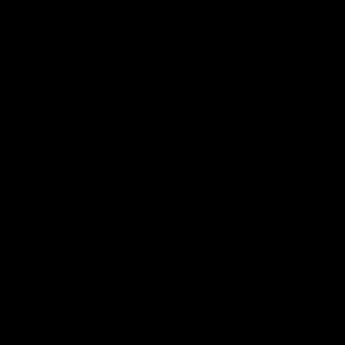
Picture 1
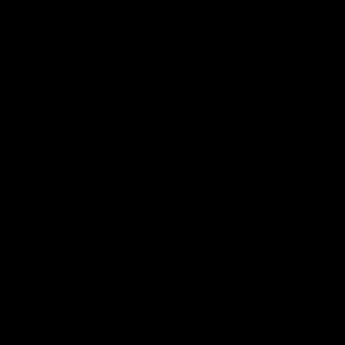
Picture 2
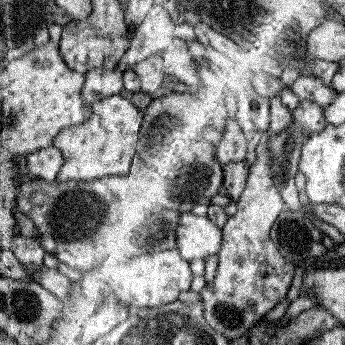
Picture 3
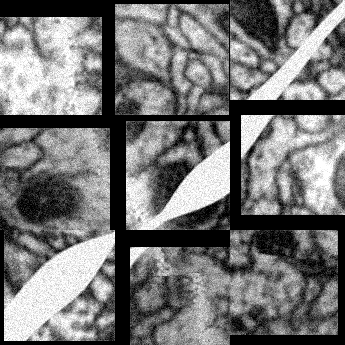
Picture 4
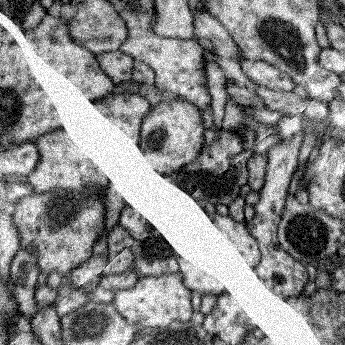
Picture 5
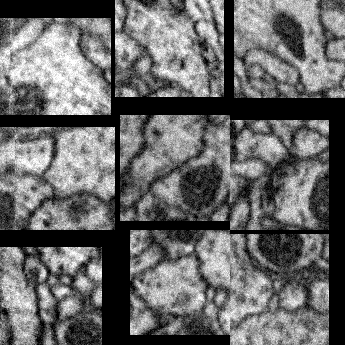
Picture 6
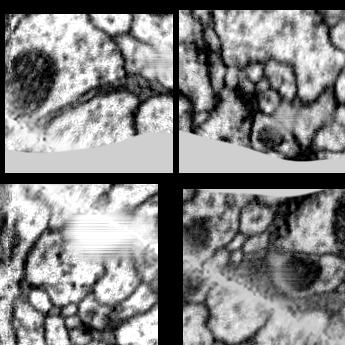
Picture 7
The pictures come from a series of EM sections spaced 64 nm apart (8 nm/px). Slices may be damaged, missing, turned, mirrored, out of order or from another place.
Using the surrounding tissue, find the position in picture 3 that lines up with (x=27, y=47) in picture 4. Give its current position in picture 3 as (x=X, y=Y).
(x=59, y=55)

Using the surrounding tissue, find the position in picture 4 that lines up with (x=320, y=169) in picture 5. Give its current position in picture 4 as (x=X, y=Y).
(x=306, y=169)

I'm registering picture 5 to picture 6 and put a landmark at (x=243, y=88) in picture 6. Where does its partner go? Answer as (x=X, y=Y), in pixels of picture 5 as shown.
(x=239, y=102)

